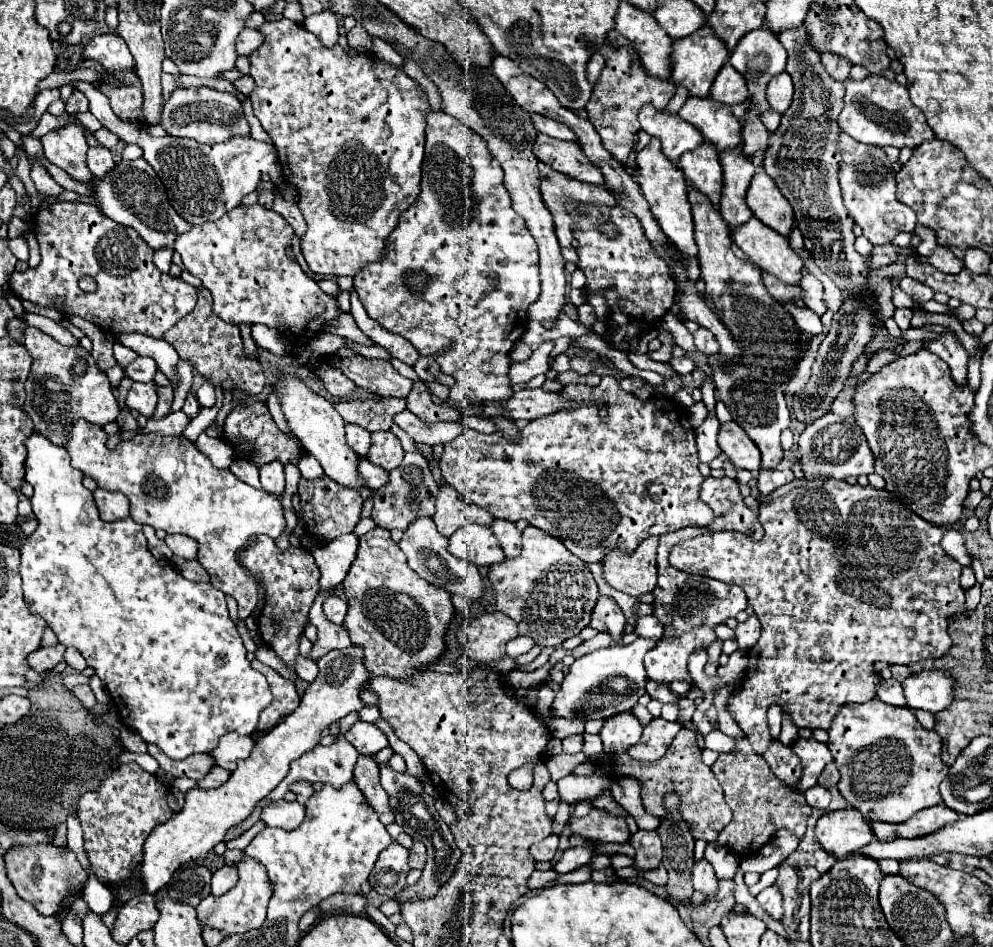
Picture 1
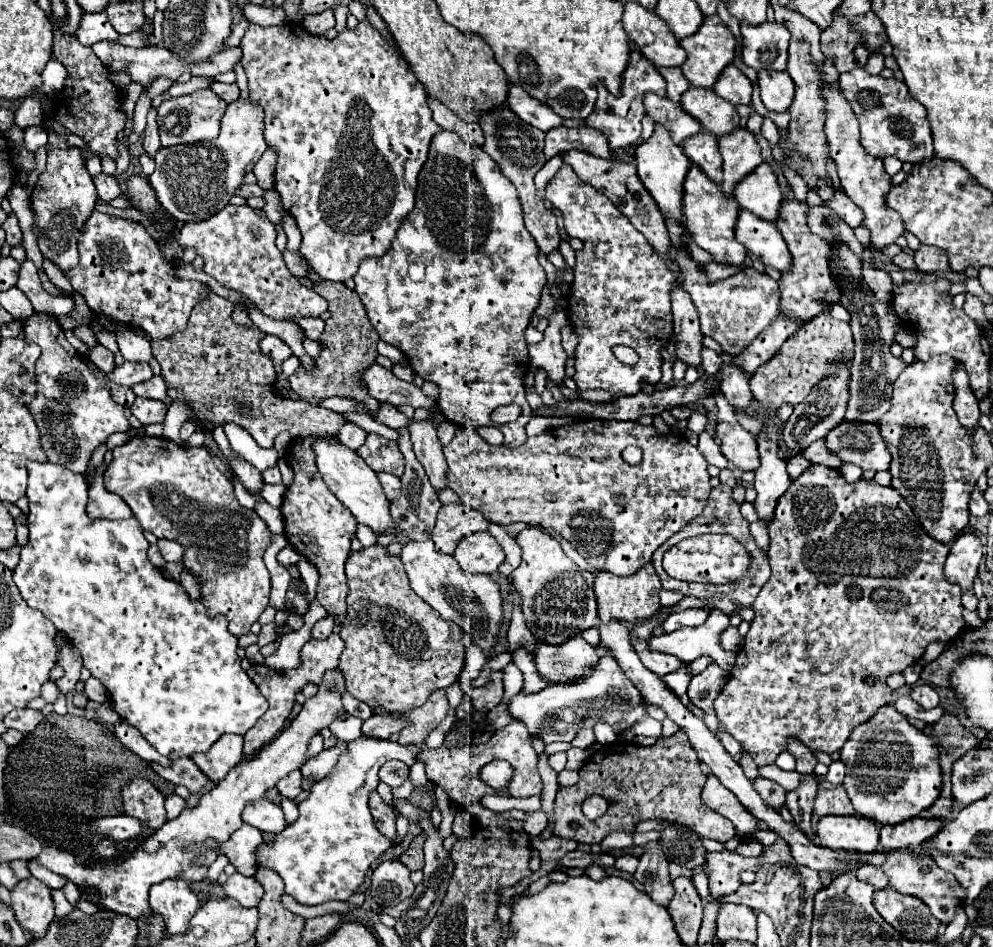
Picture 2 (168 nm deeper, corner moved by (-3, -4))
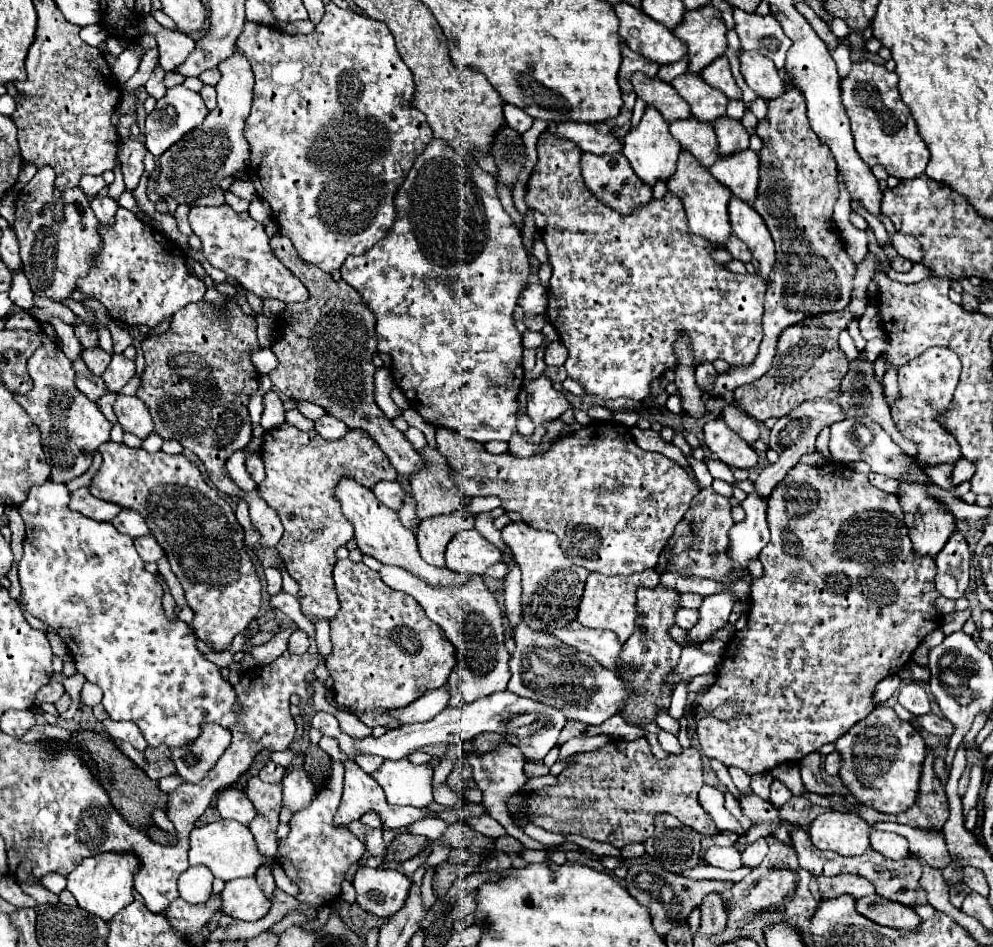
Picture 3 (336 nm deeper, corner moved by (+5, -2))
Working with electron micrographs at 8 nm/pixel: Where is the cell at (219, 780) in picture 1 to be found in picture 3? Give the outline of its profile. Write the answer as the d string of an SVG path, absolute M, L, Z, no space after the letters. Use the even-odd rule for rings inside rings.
M116 743L140 769L144 769L148 773L150 779L160 781L162 777L174 775L176 773L176 765L172 761L170 749L164 745L162 749L146 749L146 751L136 751L134 747L126 745L126 743Z

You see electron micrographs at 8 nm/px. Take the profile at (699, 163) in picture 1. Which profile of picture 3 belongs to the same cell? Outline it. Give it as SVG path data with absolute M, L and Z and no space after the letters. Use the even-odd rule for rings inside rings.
M690 117L686 121L674 121L674 125L670 125L670 133L682 145L682 149L690 151L706 169L718 161L716 133L710 123L700 123L698 119Z

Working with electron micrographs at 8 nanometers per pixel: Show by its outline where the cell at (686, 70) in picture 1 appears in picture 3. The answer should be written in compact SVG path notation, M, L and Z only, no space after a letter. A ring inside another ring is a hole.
M712 5L686 11L686 17L682 25L674 29L674 35L688 45L688 71L696 75L714 59L722 57L728 47L726 25L720 11Z

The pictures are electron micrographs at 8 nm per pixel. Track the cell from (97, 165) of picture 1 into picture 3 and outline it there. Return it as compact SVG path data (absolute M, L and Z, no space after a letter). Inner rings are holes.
M94 195L90 199L90 207L94 211L94 215L100 219L100 223L110 225L114 219L114 213L118 211L118 203L116 199L108 197L108 195Z

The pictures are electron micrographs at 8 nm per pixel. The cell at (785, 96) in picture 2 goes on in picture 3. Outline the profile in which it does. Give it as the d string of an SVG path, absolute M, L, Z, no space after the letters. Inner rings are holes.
M744 53L740 55L740 71L748 83L748 87L762 99L770 101L780 97L786 91L784 77L774 67L774 63L760 53Z

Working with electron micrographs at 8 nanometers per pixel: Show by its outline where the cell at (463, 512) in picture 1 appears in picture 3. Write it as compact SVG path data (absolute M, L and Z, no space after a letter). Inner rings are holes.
M458 509L454 513L446 513L446 515L436 515L436 517L428 517L420 523L418 527L418 549L420 555L426 563L436 565L436 567L444 567L444 551L448 541L466 529L474 529L474 515L468 513L466 509Z

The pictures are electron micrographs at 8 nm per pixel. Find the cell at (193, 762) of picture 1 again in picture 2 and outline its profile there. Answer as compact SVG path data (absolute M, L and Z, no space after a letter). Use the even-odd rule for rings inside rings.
M126 721L114 723L114 733L116 733L116 737L120 739L120 743L122 743L126 749L134 751L134 753L136 753L138 757L142 757L144 761L156 761L156 763L160 763L160 765L170 765L170 761L168 761L166 757L162 757L162 755L140 735L140 731L138 731L136 727L128 725Z

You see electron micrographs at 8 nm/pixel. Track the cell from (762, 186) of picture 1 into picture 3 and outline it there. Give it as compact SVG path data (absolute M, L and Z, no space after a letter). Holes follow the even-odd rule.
M752 149L746 153L736 153L734 157L720 157L714 163L714 169L710 173L726 185L732 195L746 201L748 205L754 203L754 197L758 195L758 183L760 183L760 157Z

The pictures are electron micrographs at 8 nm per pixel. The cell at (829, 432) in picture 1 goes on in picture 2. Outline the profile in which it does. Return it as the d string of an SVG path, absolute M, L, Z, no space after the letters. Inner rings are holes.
M840 423L826 435L828 447L844 461L862 469L884 471L890 467L890 451L872 423Z

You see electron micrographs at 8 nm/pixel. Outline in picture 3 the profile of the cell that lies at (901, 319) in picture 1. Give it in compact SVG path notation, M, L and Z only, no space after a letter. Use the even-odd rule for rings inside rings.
M888 369L884 373L884 395L888 403L894 403L894 399L898 397L898 383L896 383L896 371L898 369Z

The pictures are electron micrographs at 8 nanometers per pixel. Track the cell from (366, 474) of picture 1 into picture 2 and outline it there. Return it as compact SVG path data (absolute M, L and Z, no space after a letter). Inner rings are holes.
M378 473L378 481L384 487L384 493L390 501L398 499L398 495L400 495L400 479L398 477L394 477L390 473Z

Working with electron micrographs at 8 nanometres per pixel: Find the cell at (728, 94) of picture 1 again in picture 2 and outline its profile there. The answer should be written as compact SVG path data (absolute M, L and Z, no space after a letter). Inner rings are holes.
M728 65L720 73L716 85L712 87L722 99L730 101L732 105L750 105L750 95L752 95L752 83L748 77L736 67Z

